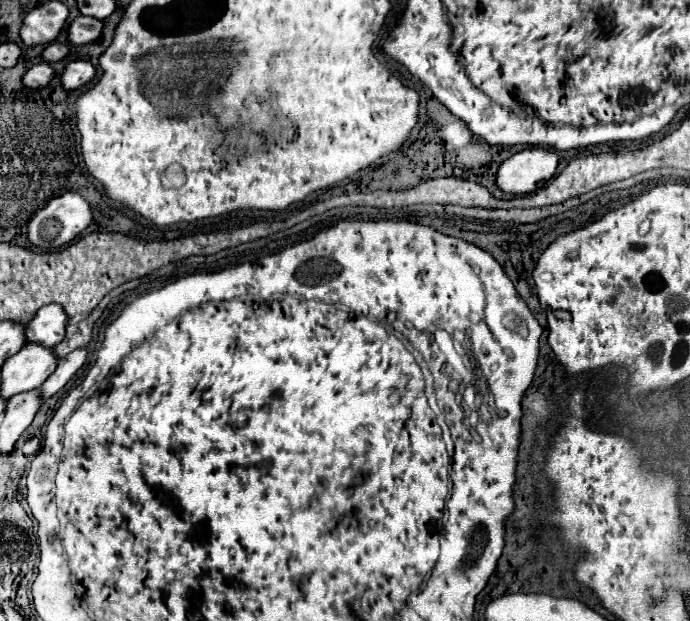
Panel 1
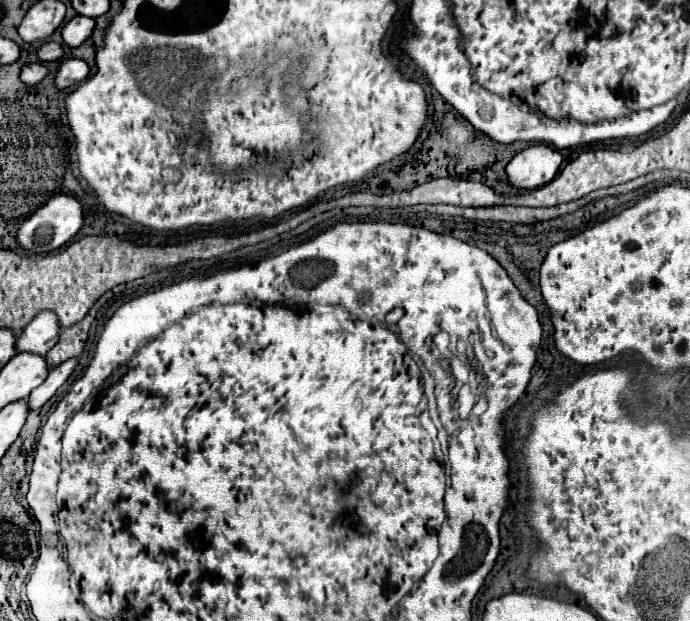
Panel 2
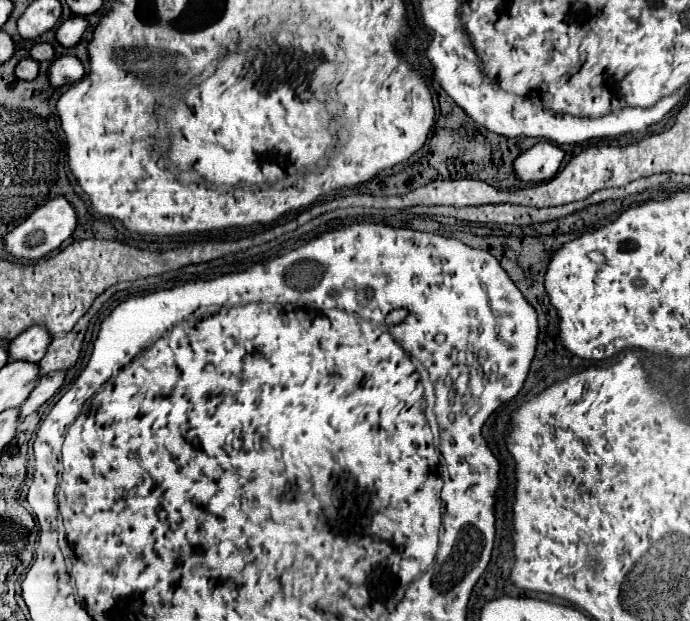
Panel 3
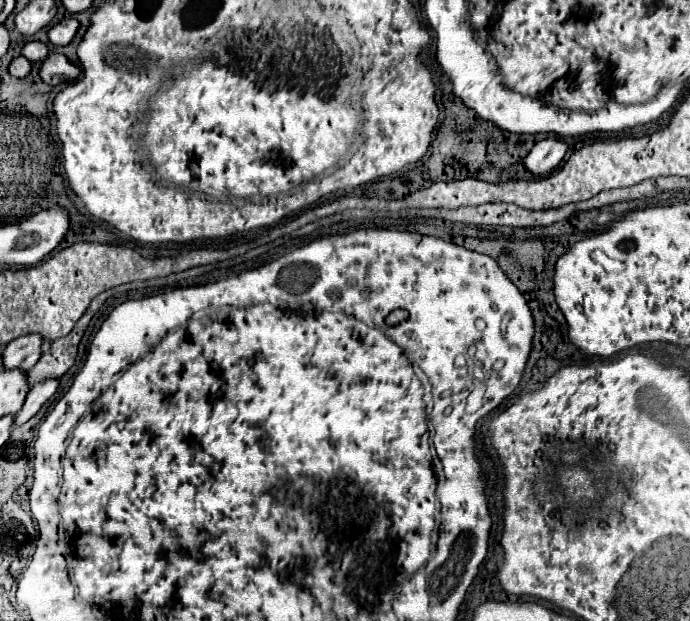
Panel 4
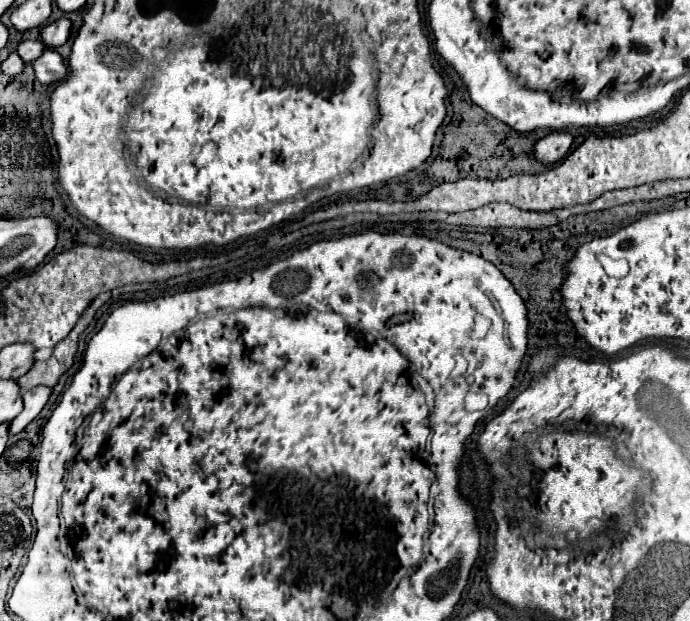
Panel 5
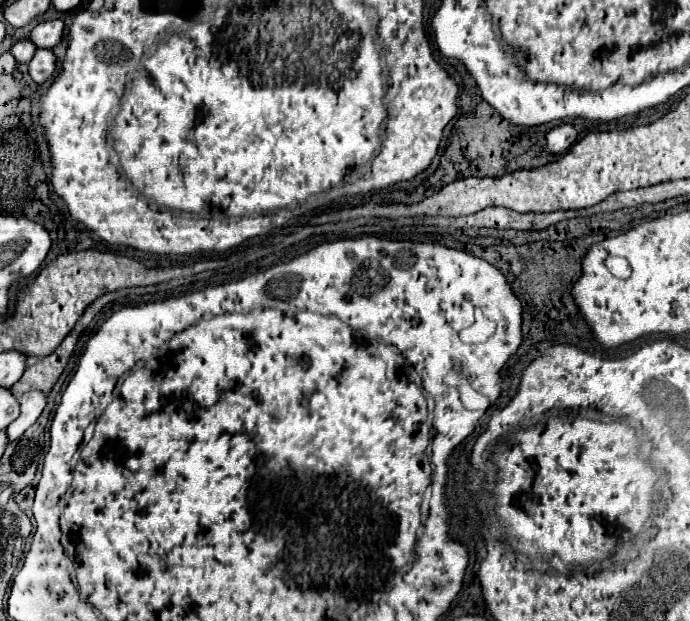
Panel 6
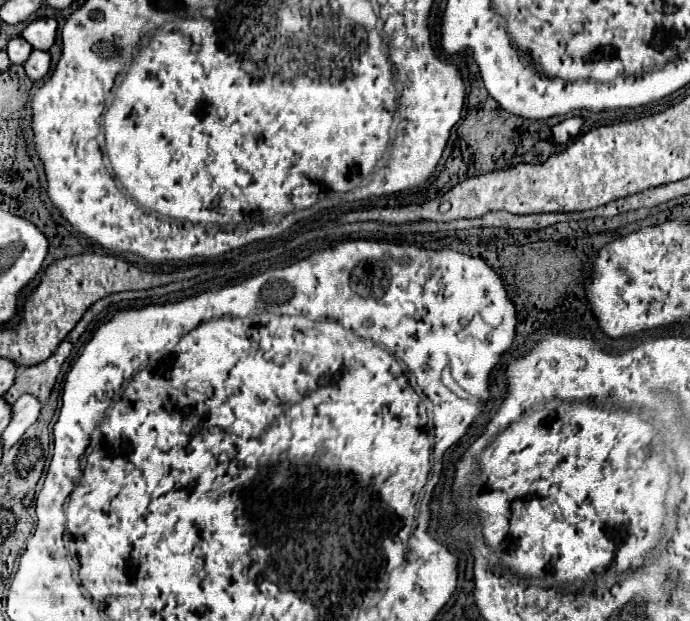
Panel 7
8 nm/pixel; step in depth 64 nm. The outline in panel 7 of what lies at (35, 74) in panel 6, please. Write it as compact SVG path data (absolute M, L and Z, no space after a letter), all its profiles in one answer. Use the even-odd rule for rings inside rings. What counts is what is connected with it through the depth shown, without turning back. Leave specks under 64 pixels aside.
M34 50L30 54L30 58L24 64L26 74L30 76L30 80L42 80L48 72L50 72L50 54L42 52L42 50Z

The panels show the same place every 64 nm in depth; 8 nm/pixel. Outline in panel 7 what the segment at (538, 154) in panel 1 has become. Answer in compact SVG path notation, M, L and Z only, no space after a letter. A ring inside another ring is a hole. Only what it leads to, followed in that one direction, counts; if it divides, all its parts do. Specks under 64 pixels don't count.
M566 118L564 122L556 124L552 128L552 144L562 146L572 142L580 134L580 126L582 126L582 118Z

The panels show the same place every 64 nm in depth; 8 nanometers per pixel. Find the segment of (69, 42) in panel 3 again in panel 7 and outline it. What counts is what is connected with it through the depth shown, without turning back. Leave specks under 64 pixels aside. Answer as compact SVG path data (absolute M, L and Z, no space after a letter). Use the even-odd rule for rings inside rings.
M40 18L26 26L22 38L28 40L36 50L50 50L52 44L56 42L56 34L58 34L58 22L54 18Z

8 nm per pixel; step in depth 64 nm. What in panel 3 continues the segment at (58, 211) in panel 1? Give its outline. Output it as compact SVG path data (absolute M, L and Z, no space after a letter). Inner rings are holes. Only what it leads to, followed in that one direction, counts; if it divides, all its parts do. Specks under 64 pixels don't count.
M54 198L50 202L46 202L44 206L40 206L32 216L28 216L20 226L16 226L12 232L8 232L6 236L6 250L10 256L16 258L26 258L26 260L38 260L50 252L54 252L64 240L68 240L72 236L72 232L76 230L78 218L76 218L76 210L74 206L66 200L66 198Z

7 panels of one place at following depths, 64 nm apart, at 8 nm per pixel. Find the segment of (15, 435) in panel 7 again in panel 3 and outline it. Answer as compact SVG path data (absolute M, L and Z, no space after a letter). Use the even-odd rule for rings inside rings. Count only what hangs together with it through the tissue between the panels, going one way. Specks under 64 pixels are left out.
M66 370L42 376L40 382L36 384L36 388L32 390L32 394L28 396L28 400L24 402L24 406L20 410L20 418L26 418L28 414L36 412L46 400L50 400L54 396L54 392L64 384L64 376L66 376Z

